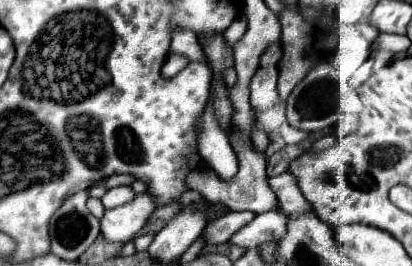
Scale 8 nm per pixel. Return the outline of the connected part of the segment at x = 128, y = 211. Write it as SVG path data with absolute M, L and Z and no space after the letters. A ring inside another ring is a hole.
M136 194L134 200L124 206L106 210L102 216L102 234L108 242L128 242L134 234L148 222L156 208L156 198L152 194Z

